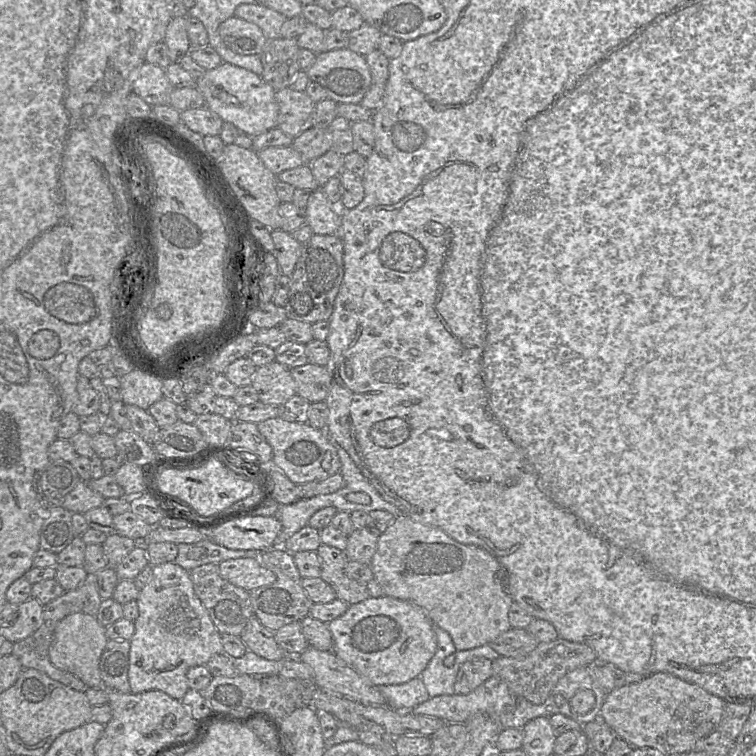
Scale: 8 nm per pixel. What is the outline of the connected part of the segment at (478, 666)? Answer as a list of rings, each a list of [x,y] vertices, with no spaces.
[[[474,657],[461,665],[455,685],[454,693],[466,695],[475,690],[492,676],[492,661],[485,657]]]

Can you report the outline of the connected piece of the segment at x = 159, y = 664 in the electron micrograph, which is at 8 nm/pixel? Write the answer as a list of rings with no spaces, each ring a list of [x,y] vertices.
[[[174,562],[152,567],[152,576],[137,598],[138,617],[134,620],[135,632],[130,639],[128,681],[132,694],[160,690],[170,697],[182,700],[189,688],[187,671],[196,665],[205,665],[211,656],[224,653],[221,634],[212,622],[208,611],[194,591],[189,571]]]

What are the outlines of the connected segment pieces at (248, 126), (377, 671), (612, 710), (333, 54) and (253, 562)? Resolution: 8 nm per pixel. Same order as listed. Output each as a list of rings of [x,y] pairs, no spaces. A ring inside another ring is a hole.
[[[222,62],[218,67],[206,70],[196,80],[195,86],[203,95],[205,106],[223,122],[236,126],[242,134],[256,137],[278,125],[279,106],[275,99],[276,91],[252,71]]]
[[[387,595],[349,605],[343,615],[326,624],[333,637],[333,652],[374,686],[403,684],[419,677],[437,650],[433,623],[426,612],[409,601]]]
[[[654,673],[640,682],[632,683],[608,692],[600,710],[599,718],[613,731],[617,738],[624,740],[633,748],[660,748],[661,739],[667,734],[693,733],[704,722],[719,726],[726,703],[696,684],[681,680],[668,673]]]
[[[349,48],[317,53],[314,63],[306,70],[310,81],[319,83],[328,98],[337,104],[360,104],[371,86],[372,76],[366,58]]]
[[[258,558],[228,559],[219,563],[219,570],[223,578],[247,591],[275,581],[275,574],[261,565]]]

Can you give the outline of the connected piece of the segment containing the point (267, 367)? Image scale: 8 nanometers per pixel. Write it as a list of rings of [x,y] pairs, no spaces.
[[[276,360],[257,367],[251,385],[258,394],[258,401],[272,406],[281,406],[297,394],[296,382],[292,377],[291,369]]]

